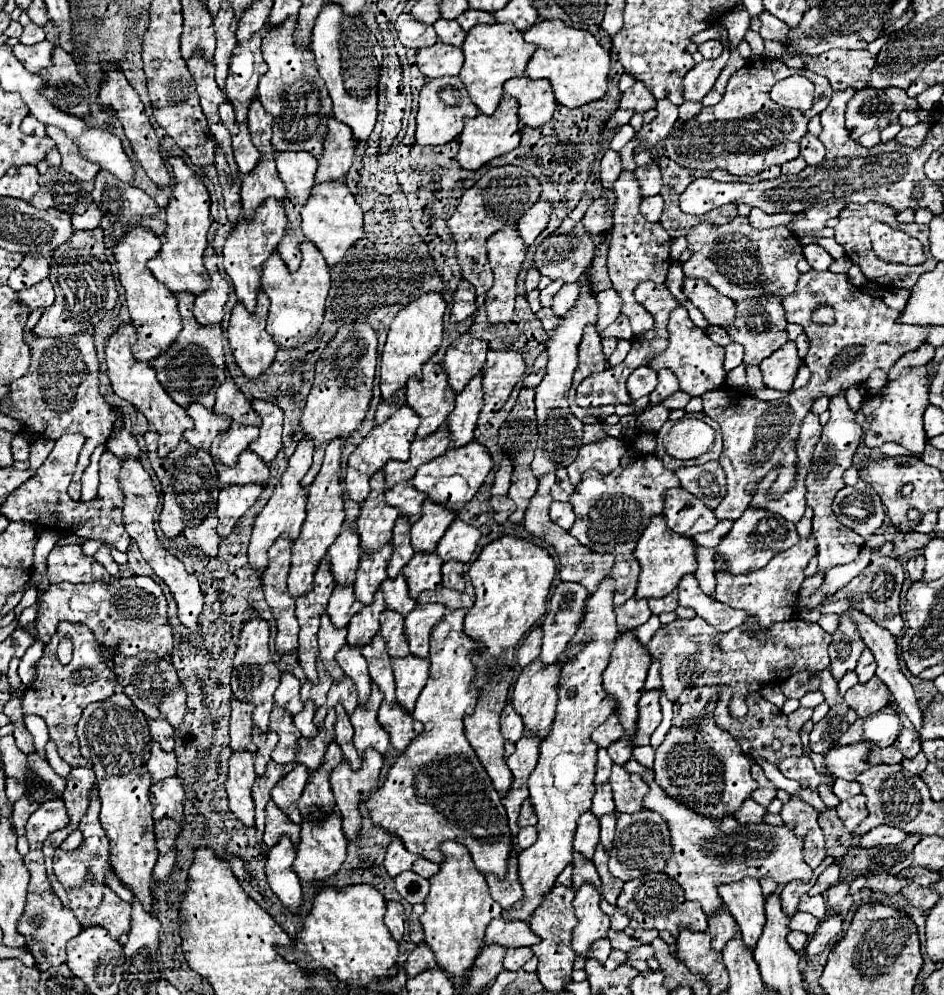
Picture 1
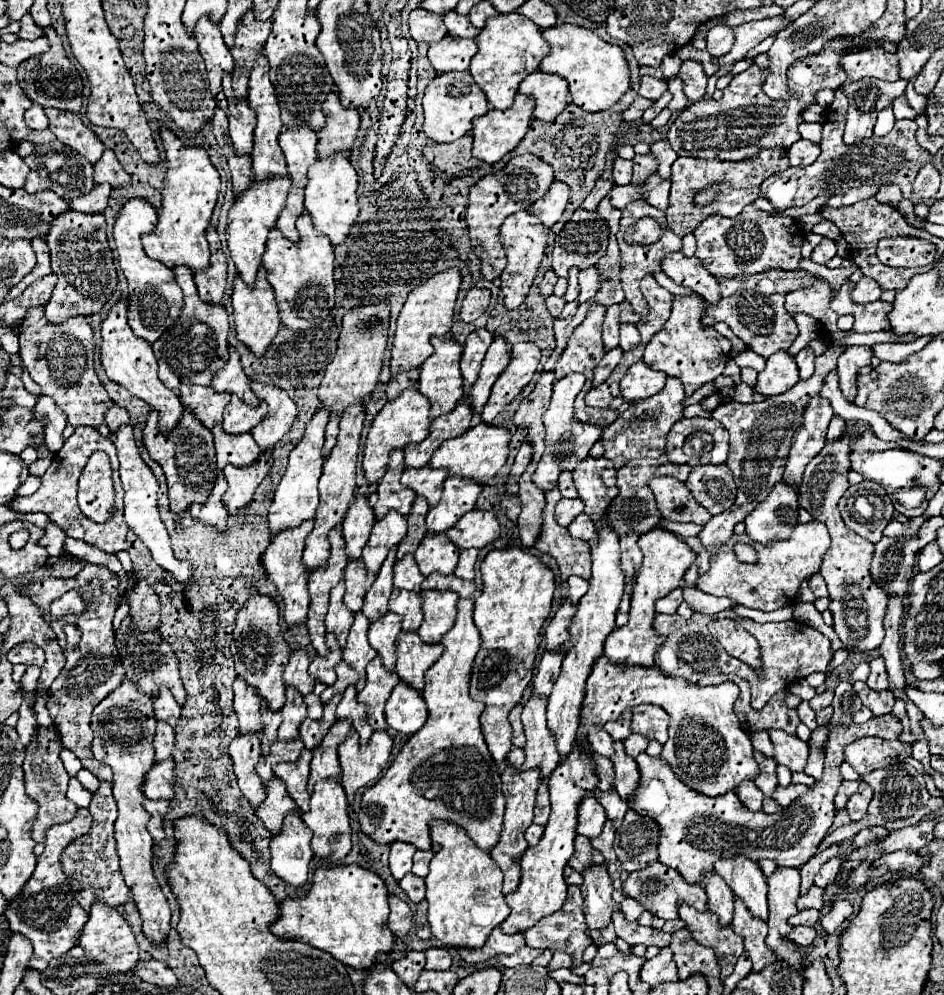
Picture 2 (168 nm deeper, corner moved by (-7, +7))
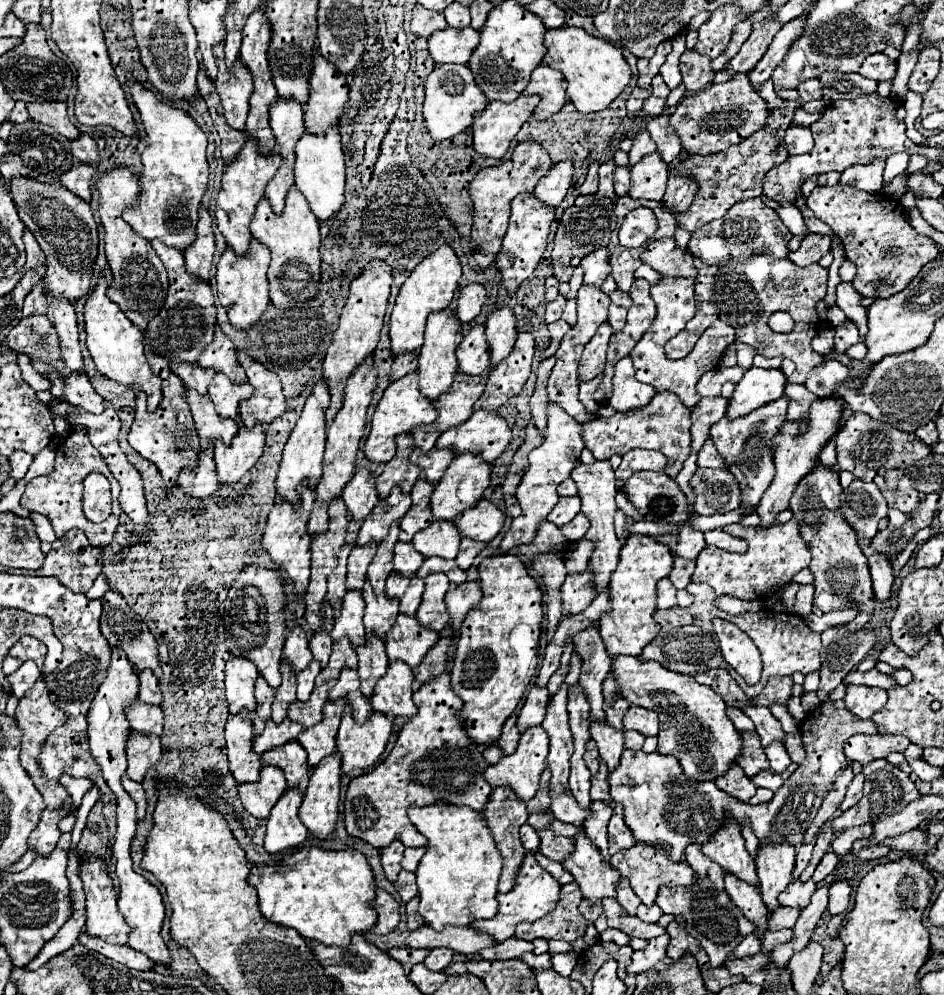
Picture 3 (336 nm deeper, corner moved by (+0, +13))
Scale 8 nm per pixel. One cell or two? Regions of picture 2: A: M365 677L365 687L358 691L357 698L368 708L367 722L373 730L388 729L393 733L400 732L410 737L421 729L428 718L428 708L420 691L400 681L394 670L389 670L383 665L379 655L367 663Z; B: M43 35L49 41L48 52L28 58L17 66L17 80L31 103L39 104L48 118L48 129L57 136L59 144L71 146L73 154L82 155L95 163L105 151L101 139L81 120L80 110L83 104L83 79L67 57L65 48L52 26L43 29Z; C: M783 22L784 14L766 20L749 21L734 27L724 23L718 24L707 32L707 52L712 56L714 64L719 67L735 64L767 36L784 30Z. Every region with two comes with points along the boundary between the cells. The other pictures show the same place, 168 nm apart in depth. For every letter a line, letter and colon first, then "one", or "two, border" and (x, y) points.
A: two, border (400, 681), (390, 691), (384, 703), (384, 720), (388, 728)
B: two, border (43, 107), (52, 106), (79, 113)
C: two, border (733, 27), (734, 41), (730, 49), (724, 55), (713, 59)

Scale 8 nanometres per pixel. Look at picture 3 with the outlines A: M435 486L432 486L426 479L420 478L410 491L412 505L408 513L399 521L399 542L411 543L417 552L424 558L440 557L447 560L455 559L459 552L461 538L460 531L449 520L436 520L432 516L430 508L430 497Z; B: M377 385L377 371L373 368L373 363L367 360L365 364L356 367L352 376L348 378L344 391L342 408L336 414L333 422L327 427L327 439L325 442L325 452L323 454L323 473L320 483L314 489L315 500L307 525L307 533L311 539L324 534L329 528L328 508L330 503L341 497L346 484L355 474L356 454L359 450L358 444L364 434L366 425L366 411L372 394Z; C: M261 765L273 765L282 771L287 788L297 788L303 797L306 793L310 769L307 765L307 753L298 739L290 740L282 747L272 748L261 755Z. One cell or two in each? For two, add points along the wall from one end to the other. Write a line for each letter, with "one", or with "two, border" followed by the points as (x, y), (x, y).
A: two, border (435, 521), (420, 529), (413, 536), (411, 542)
B: one
C: one

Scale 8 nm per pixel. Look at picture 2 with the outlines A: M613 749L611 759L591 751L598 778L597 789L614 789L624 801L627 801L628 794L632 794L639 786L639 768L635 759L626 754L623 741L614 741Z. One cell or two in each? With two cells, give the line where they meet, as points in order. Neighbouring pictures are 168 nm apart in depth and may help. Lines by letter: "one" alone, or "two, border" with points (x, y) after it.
A: two, border (611, 759), (610, 762), (614, 771), (614, 788)

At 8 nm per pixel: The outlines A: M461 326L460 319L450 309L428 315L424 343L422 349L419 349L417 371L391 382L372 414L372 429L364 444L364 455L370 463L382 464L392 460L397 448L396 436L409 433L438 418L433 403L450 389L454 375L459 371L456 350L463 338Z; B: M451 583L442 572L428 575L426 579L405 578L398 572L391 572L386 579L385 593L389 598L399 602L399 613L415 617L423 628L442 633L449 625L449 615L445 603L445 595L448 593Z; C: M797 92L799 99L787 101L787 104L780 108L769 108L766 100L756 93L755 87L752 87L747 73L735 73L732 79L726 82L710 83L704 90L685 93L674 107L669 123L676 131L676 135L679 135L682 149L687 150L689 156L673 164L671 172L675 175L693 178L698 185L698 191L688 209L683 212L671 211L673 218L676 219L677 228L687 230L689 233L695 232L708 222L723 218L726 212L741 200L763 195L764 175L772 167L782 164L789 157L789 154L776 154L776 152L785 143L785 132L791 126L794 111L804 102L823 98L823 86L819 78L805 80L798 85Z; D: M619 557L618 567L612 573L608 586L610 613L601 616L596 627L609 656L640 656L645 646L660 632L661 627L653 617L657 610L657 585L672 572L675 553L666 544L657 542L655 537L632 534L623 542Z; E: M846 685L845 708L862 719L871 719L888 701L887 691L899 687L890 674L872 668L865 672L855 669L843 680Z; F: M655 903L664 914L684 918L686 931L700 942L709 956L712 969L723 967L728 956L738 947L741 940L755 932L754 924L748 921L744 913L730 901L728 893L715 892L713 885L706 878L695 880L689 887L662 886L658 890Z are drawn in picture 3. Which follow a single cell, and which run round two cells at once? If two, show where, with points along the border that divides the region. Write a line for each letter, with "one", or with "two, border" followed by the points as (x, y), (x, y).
A: two, border (417, 371), (419, 391), (433, 402)
B: two, border (424, 579), (424, 587), (420, 603), (414, 614), (415, 616)
C: two, border (769, 108), (765, 126), (738, 143), (715, 153), (689, 155)
D: one
E: two, border (846, 685), (849, 683), (859, 683), (882, 687), (887, 690)
F: one

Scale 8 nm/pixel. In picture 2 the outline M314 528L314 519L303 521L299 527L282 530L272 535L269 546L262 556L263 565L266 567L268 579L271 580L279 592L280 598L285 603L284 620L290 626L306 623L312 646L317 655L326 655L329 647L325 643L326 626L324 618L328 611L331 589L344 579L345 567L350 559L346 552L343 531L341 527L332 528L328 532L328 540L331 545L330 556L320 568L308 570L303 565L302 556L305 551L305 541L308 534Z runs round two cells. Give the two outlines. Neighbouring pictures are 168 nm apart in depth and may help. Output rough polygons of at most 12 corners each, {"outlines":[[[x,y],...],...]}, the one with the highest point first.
{"outlines":[[[314,519],[272,535],[262,556],[290,626],[306,623]],[[341,527],[328,532],[327,562],[310,571],[306,626],[319,656],[329,651],[330,592],[350,561]]]}

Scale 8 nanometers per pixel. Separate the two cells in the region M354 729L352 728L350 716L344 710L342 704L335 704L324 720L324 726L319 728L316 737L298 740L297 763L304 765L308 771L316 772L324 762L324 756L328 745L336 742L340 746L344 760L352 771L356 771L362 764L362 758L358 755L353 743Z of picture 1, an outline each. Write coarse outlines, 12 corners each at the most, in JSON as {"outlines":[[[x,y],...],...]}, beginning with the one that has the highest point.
{"outlines":[[[335,704],[335,742],[356,771],[362,764],[354,729],[342,704]],[[335,708],[316,737],[298,740],[297,763],[316,772],[335,742]]]}

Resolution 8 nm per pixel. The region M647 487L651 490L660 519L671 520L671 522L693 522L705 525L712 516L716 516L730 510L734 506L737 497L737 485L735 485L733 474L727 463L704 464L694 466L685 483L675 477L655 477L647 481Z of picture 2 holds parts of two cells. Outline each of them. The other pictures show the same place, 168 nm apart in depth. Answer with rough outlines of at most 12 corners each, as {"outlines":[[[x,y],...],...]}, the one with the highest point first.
{"outlines":[[[727,463],[694,466],[684,484],[712,516],[734,506]],[[650,478],[660,519],[705,525],[711,513],[677,478]]]}

